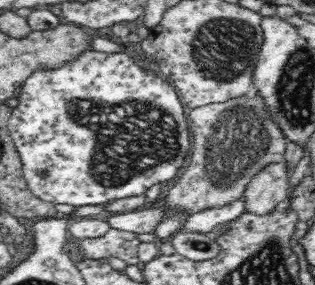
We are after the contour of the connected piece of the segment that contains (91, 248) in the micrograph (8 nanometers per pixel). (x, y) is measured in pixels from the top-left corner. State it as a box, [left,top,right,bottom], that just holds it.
[77,228,141,266]

